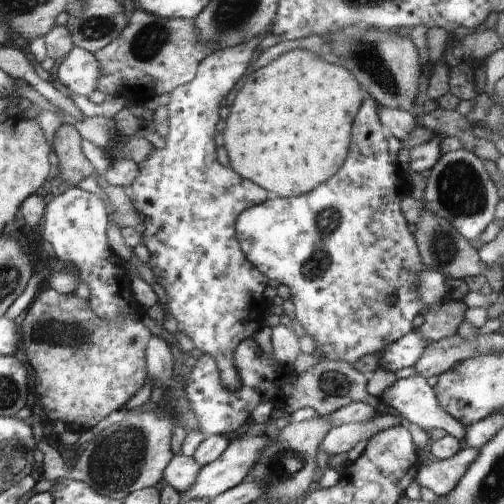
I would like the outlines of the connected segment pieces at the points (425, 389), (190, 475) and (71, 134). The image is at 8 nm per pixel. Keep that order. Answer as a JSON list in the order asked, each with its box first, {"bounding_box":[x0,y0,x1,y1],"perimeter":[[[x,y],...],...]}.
[{"bounding_box":[379,374,467,442],"perimeter":[[[416,374],[412,377],[397,379],[392,386],[388,386],[382,392],[379,400],[384,402],[392,413],[407,418],[425,431],[430,428],[440,428],[440,430],[448,432],[450,436],[454,436],[458,442],[464,442],[467,427],[458,420],[454,420],[454,417],[450,416],[448,412],[444,412],[444,409],[438,404],[433,387],[423,376]]]},{"bounding_box":[163,453,202,495],"perimeter":[[[182,453],[173,455],[172,460],[164,469],[163,482],[168,483],[181,495],[185,495],[196,482],[197,474],[202,467],[196,464],[193,456],[186,456]]]},{"bounding_box":[52,123,97,187],"perimeter":[[[62,123],[54,134],[52,144],[54,144],[54,152],[59,160],[57,171],[59,180],[64,185],[77,187],[82,180],[97,172],[80,150],[82,139],[83,136],[78,134],[78,130],[66,123]]]}]

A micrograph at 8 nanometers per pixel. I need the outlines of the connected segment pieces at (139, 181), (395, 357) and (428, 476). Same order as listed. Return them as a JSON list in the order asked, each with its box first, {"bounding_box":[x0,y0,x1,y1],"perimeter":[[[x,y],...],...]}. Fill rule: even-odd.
[{"bounding_box":[127,36,271,390],"perimeter":[[[256,36],[246,44],[209,53],[198,65],[194,80],[170,92],[166,144],[162,148],[154,147],[150,150],[148,158],[138,164],[140,174],[127,189],[144,228],[143,243],[150,252],[147,264],[152,269],[156,282],[166,292],[166,310],[177,320],[178,330],[188,336],[200,352],[214,358],[222,384],[226,384],[226,388],[230,390],[235,390],[240,385],[239,371],[235,367],[236,347],[242,340],[252,338],[265,326],[271,306],[264,297],[268,278],[246,260],[237,239],[235,224],[241,212],[266,201],[268,192],[240,178],[232,168],[226,168],[218,161],[214,134],[220,120],[220,102],[244,76],[263,38]]]},{"bounding_box":[379,329,427,373],"perimeter":[[[419,329],[413,330],[382,350],[382,356],[379,356],[382,359],[380,365],[384,368],[387,366],[388,370],[394,373],[403,368],[413,367],[424,354],[427,343]]]},{"bounding_box":[414,446,480,496],"perimeter":[[[462,446],[448,460],[435,459],[430,464],[420,464],[414,481],[430,488],[437,496],[446,496],[466,474],[468,467],[478,458],[480,450]]]}]

